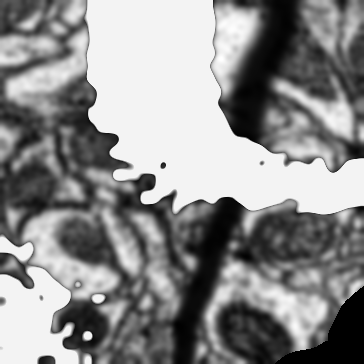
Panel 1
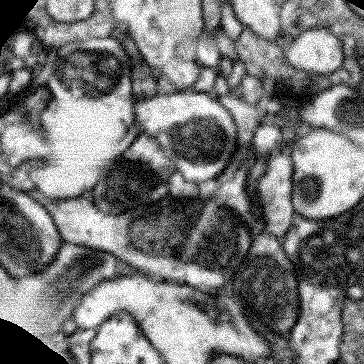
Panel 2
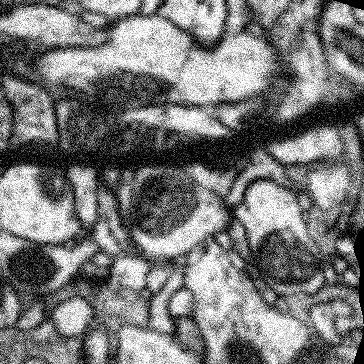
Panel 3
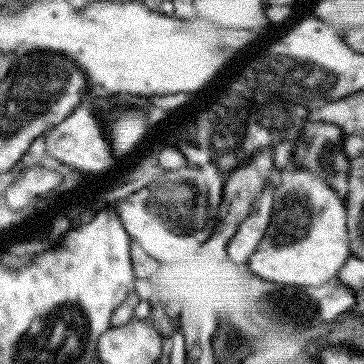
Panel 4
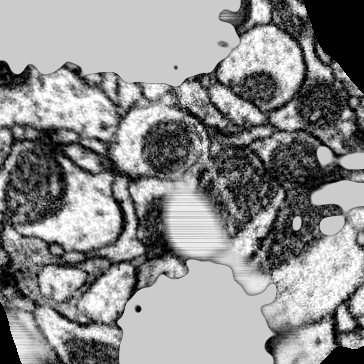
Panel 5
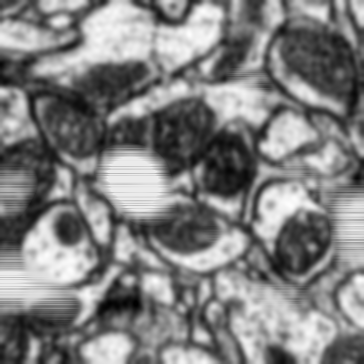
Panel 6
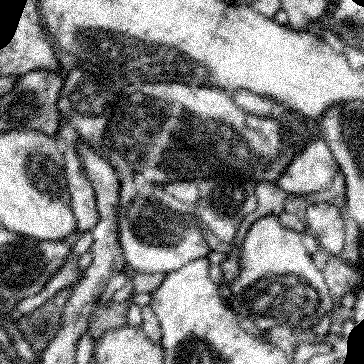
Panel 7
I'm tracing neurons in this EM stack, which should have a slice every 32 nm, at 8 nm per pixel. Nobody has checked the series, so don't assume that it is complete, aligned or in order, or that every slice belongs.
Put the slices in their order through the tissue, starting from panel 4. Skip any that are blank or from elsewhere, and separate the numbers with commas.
4, 7, 1, 5, 3, 6, 2

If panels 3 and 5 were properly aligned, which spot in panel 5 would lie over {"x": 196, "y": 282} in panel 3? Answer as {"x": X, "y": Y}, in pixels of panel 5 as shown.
{"x": 89, "y": 97}

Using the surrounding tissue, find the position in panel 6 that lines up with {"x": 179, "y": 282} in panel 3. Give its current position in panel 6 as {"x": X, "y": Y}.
{"x": 207, "y": 296}

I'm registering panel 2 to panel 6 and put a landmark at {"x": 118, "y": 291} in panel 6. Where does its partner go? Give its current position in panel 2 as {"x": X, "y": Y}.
{"x": 289, "y": 104}

